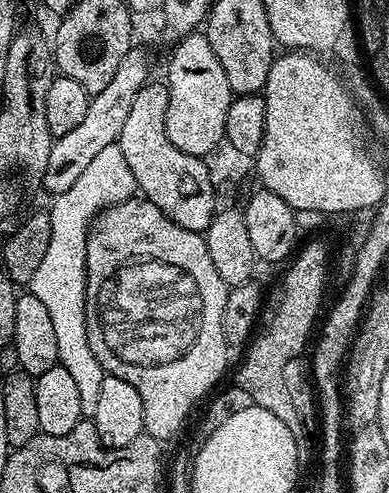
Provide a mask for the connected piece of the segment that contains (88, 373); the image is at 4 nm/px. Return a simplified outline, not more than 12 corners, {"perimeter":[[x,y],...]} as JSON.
{"perimeter":[[118,143],[50,201],[49,250],[29,285],[59,363],[95,415],[105,375],[87,337],[87,232],[132,199]]}

